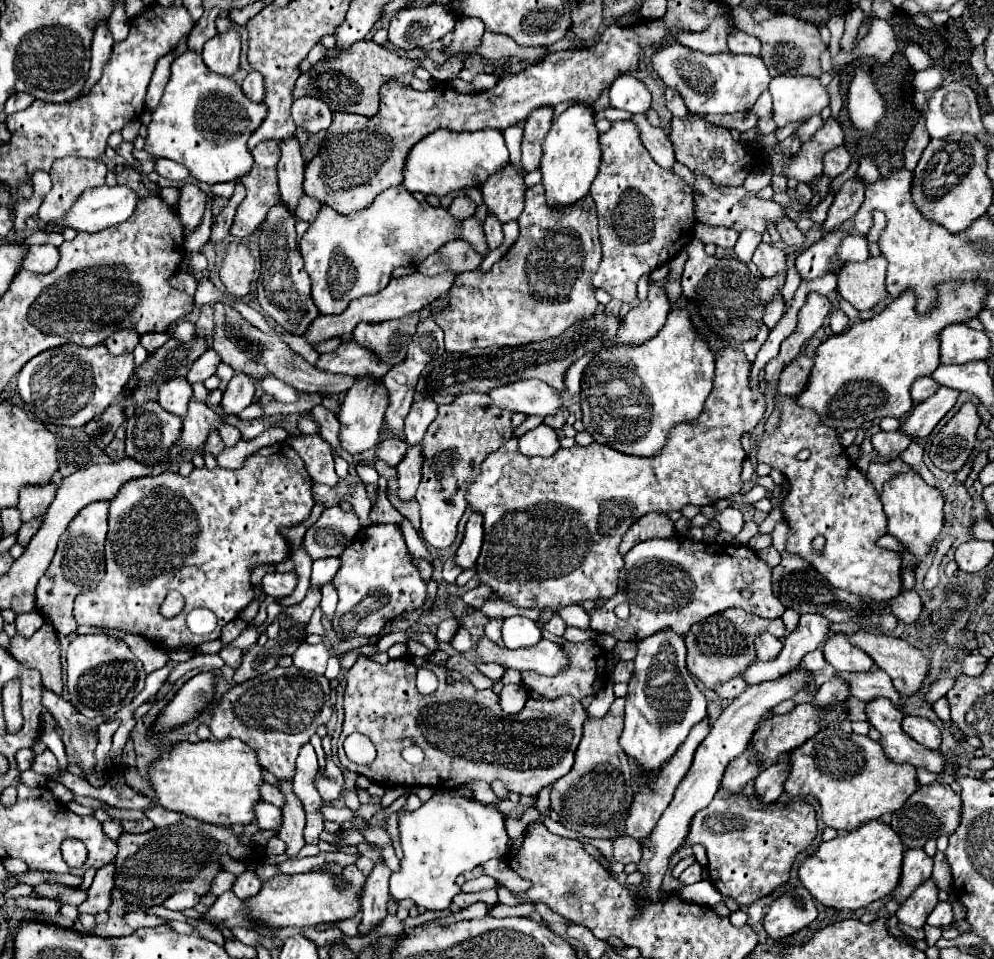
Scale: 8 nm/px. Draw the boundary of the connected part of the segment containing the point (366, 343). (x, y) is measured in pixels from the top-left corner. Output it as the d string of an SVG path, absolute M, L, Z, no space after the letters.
M420 311L384 323L358 323L354 329L354 339L360 347L374 353L380 361L388 365L398 365L404 361L408 345L420 323Z

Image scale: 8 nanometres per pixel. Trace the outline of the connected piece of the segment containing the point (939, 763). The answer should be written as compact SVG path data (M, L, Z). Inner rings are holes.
M874 699L866 707L868 721L880 731L880 745L884 753L896 763L910 763L914 767L924 767L932 773L942 773L944 759L940 751L924 749L918 741L908 737L900 723L904 715L888 701L888 699Z

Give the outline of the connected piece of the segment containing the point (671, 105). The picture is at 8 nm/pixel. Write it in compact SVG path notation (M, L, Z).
M668 89L668 109L676 115L676 117L686 117L690 111L684 105L684 99L676 93L676 89Z

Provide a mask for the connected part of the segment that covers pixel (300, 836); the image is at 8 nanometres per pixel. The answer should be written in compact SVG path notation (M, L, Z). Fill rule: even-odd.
M280 781L280 789L286 795L286 805L282 807L282 829L278 831L278 837L286 843L286 855L294 861L298 859L300 849L304 843L304 809L300 805L300 799L292 793L292 781Z

